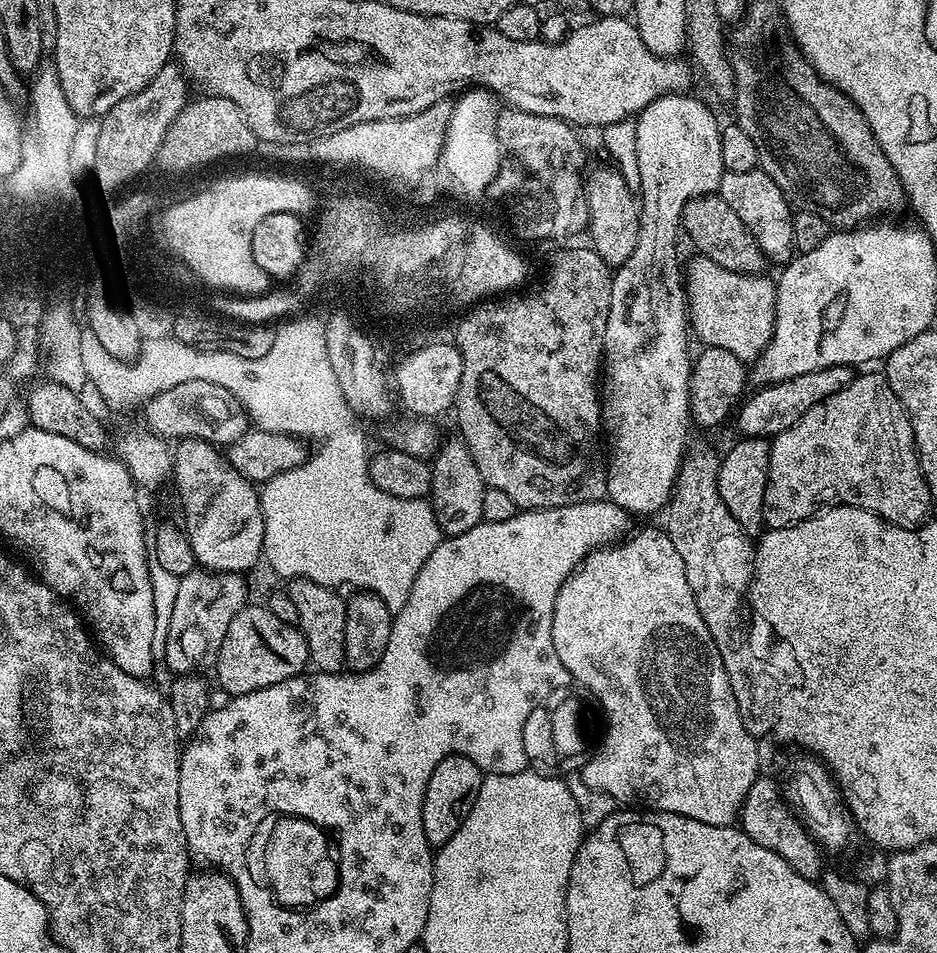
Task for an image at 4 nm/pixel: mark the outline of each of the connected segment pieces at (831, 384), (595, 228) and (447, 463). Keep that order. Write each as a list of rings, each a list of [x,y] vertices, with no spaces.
[[[826,366],[818,370],[810,370],[810,374],[798,374],[798,378],[786,378],[777,384],[765,384],[757,387],[756,393],[749,395],[741,403],[738,411],[735,413],[736,428],[740,431],[741,437],[763,436],[771,438],[782,434],[782,430],[790,430],[802,414],[808,413],[818,402],[826,402],[830,394],[838,394],[854,378],[852,368],[846,366]]]
[[[600,166],[587,173],[586,195],[588,197],[587,235],[592,235],[590,246],[611,268],[625,264],[632,256],[639,238],[640,212],[636,194],[628,188],[619,171],[612,166]]]
[[[459,438],[445,439],[441,443],[432,465],[432,495],[430,503],[436,511],[438,526],[445,537],[457,536],[470,530],[475,524],[484,520],[482,514],[482,494],[485,482],[482,474],[478,474],[478,466],[474,466],[474,458],[470,450]]]

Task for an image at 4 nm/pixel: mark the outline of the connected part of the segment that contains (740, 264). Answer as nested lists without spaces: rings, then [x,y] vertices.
[[[719,194],[695,197],[686,202],[682,232],[686,240],[688,236],[699,255],[710,258],[710,262],[718,262],[718,266],[723,269],[752,275],[761,275],[767,271],[766,257],[754,234],[746,230],[746,222],[742,222],[742,218],[738,218],[738,214],[730,210],[728,203]]]

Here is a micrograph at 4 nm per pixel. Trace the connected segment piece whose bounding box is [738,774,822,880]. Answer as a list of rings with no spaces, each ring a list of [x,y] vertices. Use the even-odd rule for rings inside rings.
[[[767,774],[761,775],[750,786],[750,794],[746,794],[744,805],[740,807],[738,827],[745,832],[758,846],[766,846],[766,850],[774,850],[782,862],[786,862],[795,872],[808,880],[816,880],[821,875],[820,852],[822,848],[810,835],[800,816],[790,807],[781,785],[776,784]]]

